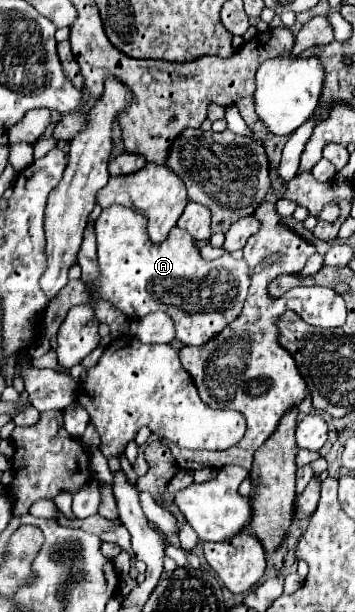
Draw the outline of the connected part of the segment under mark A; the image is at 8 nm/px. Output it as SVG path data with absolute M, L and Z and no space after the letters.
M112 205L102 209L96 221L98 239L98 277L92 281L98 301L108 301L112 307L122 311L128 319L142 319L154 311L164 311L172 317L176 327L176 339L184 345L200 345L212 339L222 327L226 327L242 311L248 293L248 267L242 259L234 259L230 253L214 261L206 261L200 255L196 239L180 227L174 227L166 241L152 243L148 239L148 219L138 211L124 205Z

